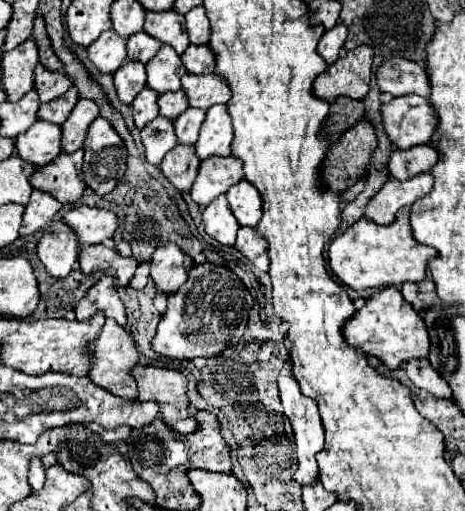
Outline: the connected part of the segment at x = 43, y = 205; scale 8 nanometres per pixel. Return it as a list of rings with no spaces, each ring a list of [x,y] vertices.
[[[34,189],[32,195],[30,195],[30,203],[24,209],[20,235],[24,237],[24,235],[36,233],[38,229],[46,227],[60,209],[62,209],[62,205],[54,197],[50,197],[48,193],[40,193],[38,189]]]

